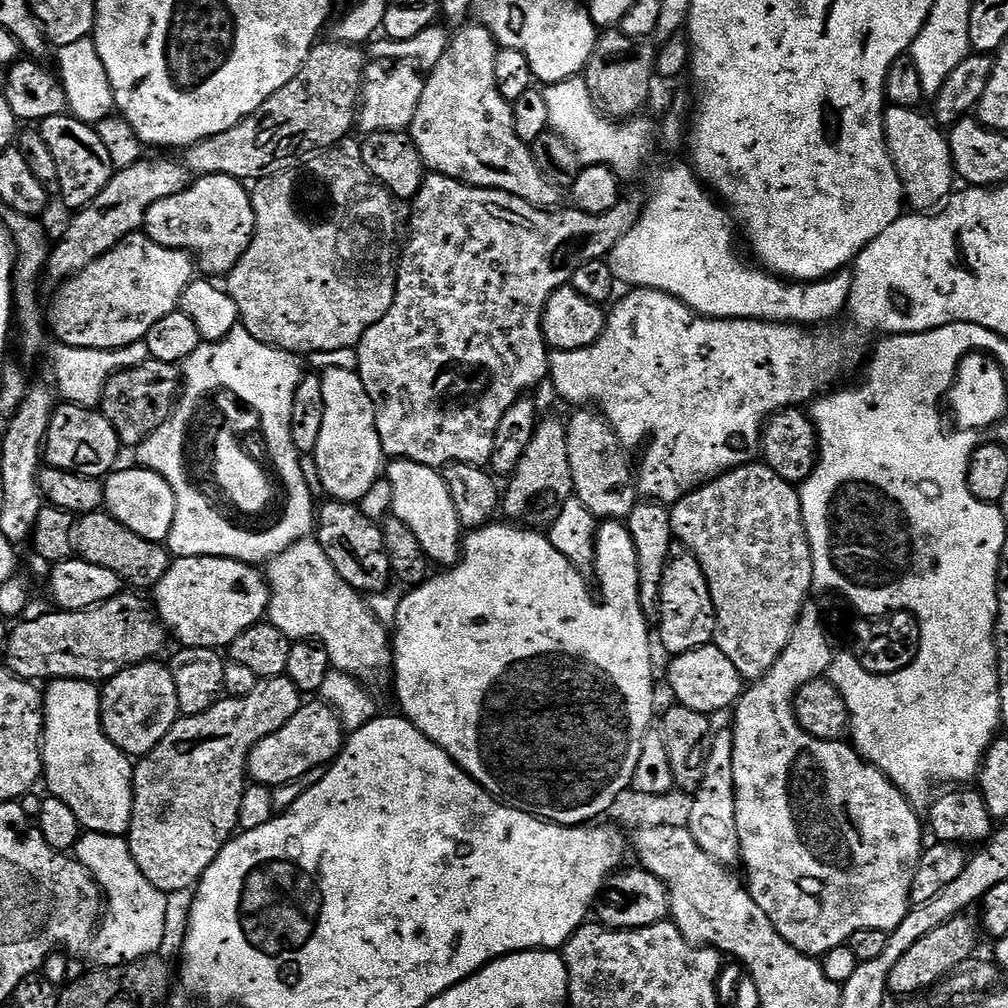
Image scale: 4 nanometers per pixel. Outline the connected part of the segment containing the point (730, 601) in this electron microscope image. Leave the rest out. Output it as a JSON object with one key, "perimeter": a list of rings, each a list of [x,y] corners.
{"perimeter":[[[753,462],[743,464],[741,468],[734,468],[731,472],[723,472],[721,476],[709,480],[707,484],[692,489],[681,500],[677,500],[675,504],[671,505],[670,511],[672,513],[673,537],[683,544],[688,551],[692,552],[694,558],[698,558],[698,566],[702,566],[702,574],[706,574],[706,582],[710,586],[710,598],[716,611],[716,631],[718,633],[714,640],[716,647],[722,650],[722,654],[726,654],[726,658],[730,658],[736,663],[738,674],[743,676],[745,681],[755,682],[759,680],[770,670],[770,666],[774,666],[774,662],[778,660],[782,650],[786,650],[786,642],[790,642],[794,622],[798,620],[798,614],[802,610],[802,606],[809,603],[808,591],[813,591],[814,588],[810,542],[808,541],[806,526],[800,509],[799,491],[788,481],[778,478],[778,474],[774,474],[774,470],[770,470],[767,464]]]}

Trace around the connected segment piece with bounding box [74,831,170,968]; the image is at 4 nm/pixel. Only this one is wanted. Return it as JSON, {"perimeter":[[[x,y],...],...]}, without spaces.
{"perimeter":[[[85,831],[76,841],[74,855],[81,865],[96,880],[97,887],[106,897],[106,907],[97,927],[97,934],[93,936],[90,957],[95,965],[103,968],[129,964],[159,953],[166,938],[168,928],[168,900],[169,895],[158,890],[147,881],[146,876],[134,862],[127,839],[124,836],[104,835],[101,832]]]}

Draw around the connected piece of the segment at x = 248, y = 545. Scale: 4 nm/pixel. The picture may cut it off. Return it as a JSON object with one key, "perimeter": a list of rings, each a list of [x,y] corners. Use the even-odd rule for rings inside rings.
{"perimeter":[[[190,476],[185,478],[184,484],[180,484],[180,480],[170,481],[170,490],[174,490],[174,526],[170,526],[166,547],[173,557],[221,556],[231,560],[243,560],[245,564],[256,566],[277,556],[297,538],[309,535],[309,528],[296,528],[296,536],[288,536],[288,532],[292,532],[292,520],[284,516],[284,524],[280,524],[280,528],[272,528],[268,536],[244,536],[244,532],[228,528],[228,524],[224,524],[224,520],[220,520],[216,512],[208,509],[208,504],[204,504],[204,500],[200,500],[200,496],[196,496],[196,492],[188,488],[188,483],[191,481]]]}

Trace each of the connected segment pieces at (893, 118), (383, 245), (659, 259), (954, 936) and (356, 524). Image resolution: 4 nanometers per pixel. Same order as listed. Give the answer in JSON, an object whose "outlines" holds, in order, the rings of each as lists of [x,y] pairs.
{"outlines":[[[[885,107],[884,137],[888,143],[888,153],[892,155],[898,178],[904,187],[905,201],[916,207],[913,209],[932,210],[941,203],[940,192],[948,194],[953,191],[952,180],[955,181],[957,175],[947,135],[935,119],[928,117],[927,120],[922,113],[915,108]]],[[[352,139],[340,140],[332,148],[309,155],[307,158],[282,169],[281,172],[273,172],[270,176],[263,176],[261,180],[255,181],[254,187],[251,189],[250,195],[254,218],[256,219],[256,229],[252,235],[250,246],[242,254],[240,261],[232,267],[231,272],[227,273],[226,291],[234,298],[234,302],[238,306],[242,327],[250,330],[250,334],[254,334],[254,338],[258,338],[258,342],[282,348],[293,354],[301,354],[300,352],[311,354],[326,350],[338,350],[339,348],[355,348],[360,343],[362,334],[366,334],[366,330],[370,330],[370,326],[374,326],[374,322],[383,318],[386,310],[390,310],[390,306],[394,302],[396,273],[402,255],[400,220],[396,217],[398,204],[392,193],[370,174],[366,162],[362,162],[360,140]]],[[[687,163],[684,164],[676,164],[673,168],[666,169],[665,172],[657,178],[656,189],[653,190],[652,197],[650,197],[648,201],[646,199],[643,201],[640,209],[640,217],[636,225],[616,243],[614,250],[608,253],[606,259],[610,266],[610,270],[614,273],[617,281],[619,281],[621,285],[628,284],[624,286],[631,286],[632,288],[662,289],[663,292],[678,297],[684,304],[690,306],[694,312],[703,316],[714,316],[720,319],[775,320],[777,322],[791,322],[801,326],[820,326],[816,324],[822,323],[823,320],[832,320],[839,312],[841,315],[841,313],[845,311],[848,302],[848,291],[852,289],[852,281],[847,275],[837,274],[834,276],[826,276],[823,280],[789,282],[767,270],[761,270],[759,267],[753,266],[753,268],[748,268],[747,262],[736,253],[736,232],[738,233],[738,228],[734,223],[733,217],[730,215],[729,209],[717,203],[713,193],[705,187],[695,171],[693,171]]],[[[971,915],[956,916],[950,922],[938,926],[938,930],[930,930],[926,938],[918,938],[911,950],[906,950],[894,970],[890,970],[888,991],[895,996],[912,996],[915,992],[935,989],[936,985],[947,980],[957,970],[965,967],[973,959],[976,943],[982,937],[981,929],[971,920]]],[[[328,500],[316,516],[316,539],[326,551],[334,570],[342,574],[349,586],[361,594],[375,594],[389,587],[392,576],[386,542],[377,521],[367,516],[359,506],[347,500]]]]}

